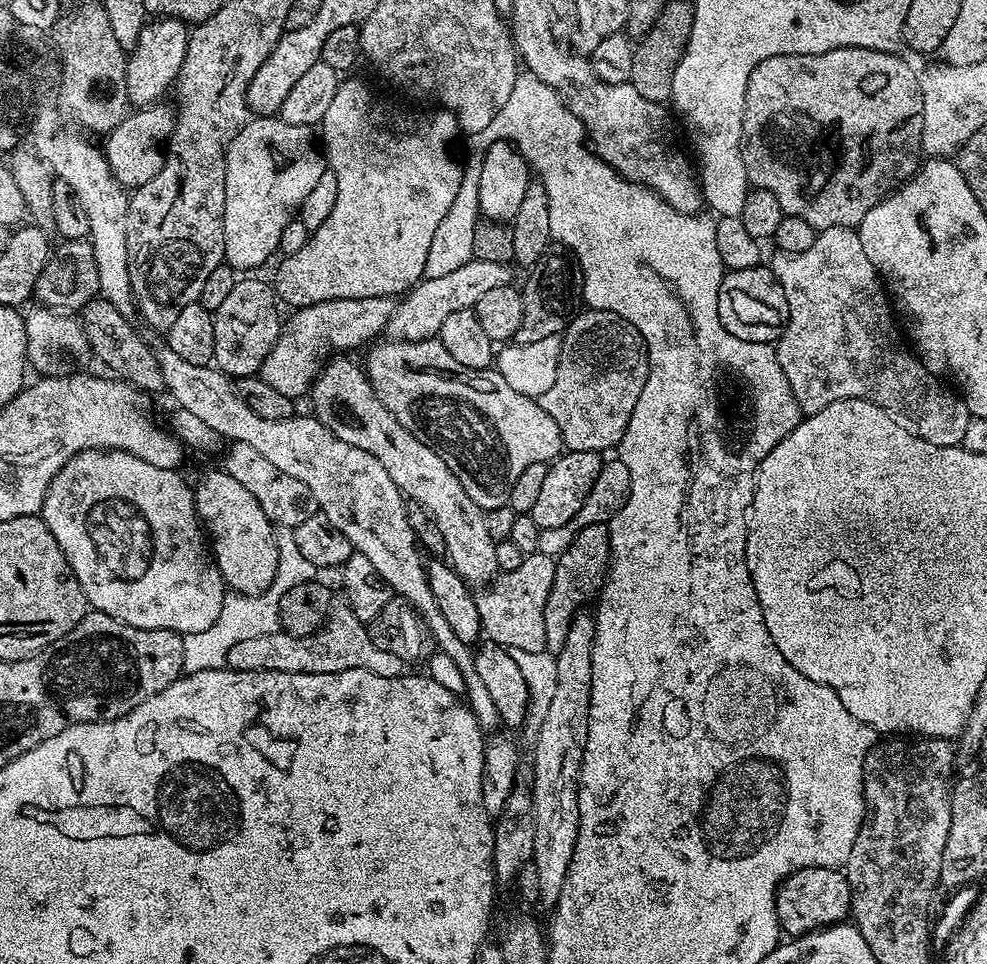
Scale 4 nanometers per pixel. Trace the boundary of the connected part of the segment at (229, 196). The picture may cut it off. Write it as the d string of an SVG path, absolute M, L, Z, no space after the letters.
M252 118L228 145L226 161L226 202L224 203L224 260L237 270L256 268L272 255L277 255L282 230L294 219L300 203L318 186L318 178L326 171L326 160L321 149L312 141L309 126L290 126L279 118Z

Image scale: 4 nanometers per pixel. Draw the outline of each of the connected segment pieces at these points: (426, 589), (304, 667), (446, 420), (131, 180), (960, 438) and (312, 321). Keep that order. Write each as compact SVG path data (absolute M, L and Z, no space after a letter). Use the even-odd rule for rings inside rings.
M166 342L157 343L154 351L162 370L164 388L172 391L179 407L190 410L190 414L206 422L217 437L225 436L228 442L245 444L258 450L258 454L262 454L266 462L278 466L282 474L290 474L290 478L298 478L298 482L306 482L306 486L310 486L310 494L314 494L316 507L322 515L342 530L342 534L346 534L355 551L370 558L374 570L378 570L393 593L399 599L409 600L420 613L431 639L432 636L436 639L435 647L445 652L454 661L454 666L458 666L464 679L466 703L476 715L476 721L485 733L495 733L495 728L502 724L498 706L494 706L490 690L486 690L482 678L478 678L473 649L462 643L454 630L450 630L450 622L446 622L442 610L438 608L434 590L428 581L425 553L408 520L409 505L404 493L394 486L394 478L386 474L386 466L382 466L374 454L366 454L366 450L358 450L358 446L350 446L350 442L335 436L315 415L296 414L291 420L282 421L259 417L234 390L233 381L219 368L207 364L193 366L191 362L178 358Z
M347 606L329 611L324 623L312 636L291 636L283 630L267 632L238 646L230 646L227 667L239 672L341 672L347 668L365 668L379 676L398 676L405 671L405 661L370 642L367 627Z
M396 338L396 339L393 339L393 340L392 340L392 341L391 341L391 342L388 342L388 343L392 343L392 344L384 344L384 345L382 345L382 346L381 346L381 348L372 348L372 347L369 347L369 348L368 348L368 349L367 349L367 351L368 351L368 350L369 350L369 352L368 352L368 364L367 364L367 363L366 363L366 371L367 371L367 374L368 374L368 381L370 381L370 383L372 383L372 389L373 389L373 390L374 390L374 394L375 394L375 395L376 395L376 397L377 397L377 398L379 398L379 400L380 400L380 401L381 401L381 402L382 402L382 406L386 406L386 410L390 410L390 414L394 414L394 418L395 418L395 419L396 419L396 421L398 421L398 422L399 422L399 424L400 424L400 425L401 425L401 426L402 426L402 427L403 427L403 428L405 428L405 429L406 429L406 431L408 431L408 432L409 432L409 433L410 433L410 434L414 434L414 438L418 438L418 439L419 439L419 440L423 440L423 441L427 441L427 440L428 440L428 439L429 439L429 437L428 437L428 412L445 412L445 416L444 416L444 417L442 417L442 418L441 418L441 420L440 420L440 444L439 444L439 443L438 443L438 451L439 451L439 453L440 453L440 455L441 455L441 456L443 456L443 457L444 457L444 461L445 461L445 462L446 462L446 463L447 463L447 464L448 464L448 469L449 469L449 470L451 470L451 471L452 471L452 473L453 473L453 474L455 474L455 476L456 476L456 477L457 477L457 478L458 478L458 482L462 482L462 486L463 486L463 487L464 487L464 489L465 489L465 490L466 490L466 494L470 494L470 498L474 498L474 502L475 502L475 503L476 503L476 504L477 504L477 505L478 505L478 506L479 506L479 507L480 507L480 508L483 508L483 509L485 509L485 510L487 510L487 509L489 509L489 508L502 508L502 507L505 507L505 505L507 505L507 504L508 504L508 499L509 499L509 498L510 498L510 494L511 494L511 493L512 493L512 487L513 487L513 486L514 486L514 482L518 482L518 477L520 477L520 475L521 475L521 474L522 474L522 470L526 470L526 466L534 466L534 465L535 465L535 464L548 464L548 463L549 463L549 462L551 462L551 461L553 461L553 460L555 460L555 459L556 459L556 457L557 457L557 456L559 456L559 455L561 455L561 452L562 452L562 449L563 449L563 448L564 448L564 439L563 439L563 438L562 438L562 434L561 434L561 433L560 433L560 427L559 427L559 426L558 426L558 422L556 422L556 421L555 421L555 420L554 420L554 418L553 418L553 417L552 417L552 416L551 416L551 415L550 415L550 414L546 414L546 410L542 410L542 406L541 406L541 405L540 405L540 402L539 402L539 399L536 399L536 398L533 398L533 397L531 397L531 396L527 396L527 395L526 395L526 394L518 394L518 390L514 390L514 389L513 389L513 388L512 388L512 387L511 387L511 386L509 386L509 384L507 384L507 383L506 383L506 378L502 378L502 374L501 374L501 373L500 373L500 372L497 372L497 371L495 371L495 370L464 370L464 371L461 371L461 369L460 369L460 367L459 367L459 366L458 366L458 362L454 362L454 358L450 358L450 354L449 354L449 353L447 353L447 351L446 351L446 346L442 346L442 342L441 342L441 341L440 341L440 340L439 340L439 339L438 339L438 338L433 338L433 339L431 339L431 340L401 340L401 339L399 339L399 338ZM460 371L461 371L461 372L460 372ZM436 372L453 372L453 373L454 373L454 374L456 374L456 373L459 373L459 372L460 372L460 373L459 373L459 374L456 374L456 375L460 375L460 376L439 376L439 374L438 374L438 373L436 373Z
M157 102L151 106L142 106L137 110L129 111L125 119L107 133L108 145L103 145L102 151L104 157L108 159L108 169L112 171L112 176L120 184L121 189L135 190L140 188L146 182L150 182L150 178L154 178L154 174L158 174L158 170L162 170L164 165L162 145L171 136L173 123L173 109L171 107L168 109L164 102Z
M826 228L817 235L814 246L810 246L810 250L802 250L802 254L797 256L790 256L787 252L781 251L777 251L775 255L776 257L770 261L770 267L786 294L788 323L785 324L784 332L780 335L780 339L775 341L774 347L778 362L790 382L790 390L798 402L801 413L811 414L818 410L826 410L826 406L830 406L830 402L838 402L839 400L868 400L871 404L878 405L879 408L884 409L889 414L905 412L916 423L914 425L916 435L921 436L926 442L930 442L934 446L954 448L963 445L970 419L968 407L964 405L963 399L941 377L935 376L933 372L926 370L926 366L922 363L920 357L906 343L902 332L902 337L900 337L900 332L896 329L896 320L892 317L893 305L890 303L889 293L882 283L880 273L876 271L875 266L870 262L870 258L866 258L866 250L862 250L859 231L856 228Z
M371 296L370 298L342 298L341 300L327 300L321 304L308 304L305 308L297 308L291 314L292 317L285 319L280 325L272 349L264 356L259 370L259 377L264 379L270 386L279 393L288 395L291 398L299 398L304 392L307 393L312 387L312 381L315 380L320 369L324 367L326 361L333 355L334 350L337 353L344 354L349 350L347 348L356 348L359 344L367 345L378 332L385 331L388 320L394 311L394 300L391 296Z

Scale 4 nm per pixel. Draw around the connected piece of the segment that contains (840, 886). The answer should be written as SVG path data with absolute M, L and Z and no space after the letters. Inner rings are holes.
M800 868L797 872L789 874L776 889L776 917L780 920L781 929L792 938L826 928L830 924L847 921L851 910L852 891L848 885L847 875L840 868Z

